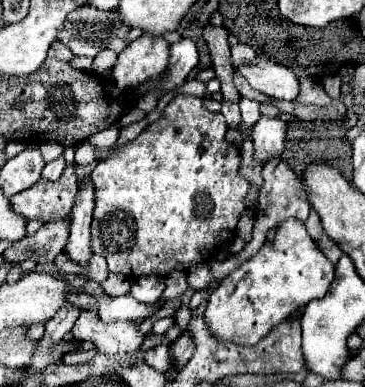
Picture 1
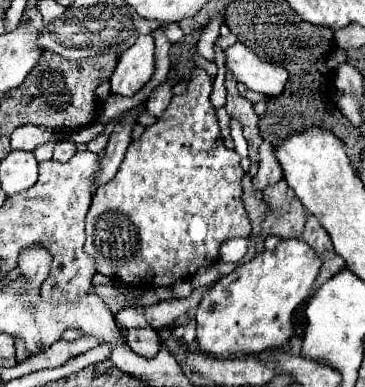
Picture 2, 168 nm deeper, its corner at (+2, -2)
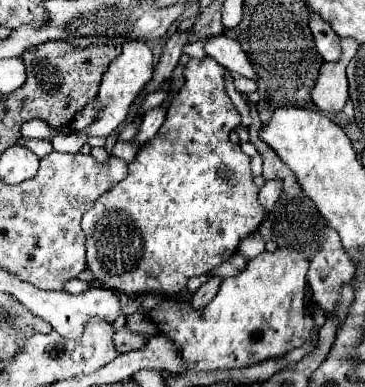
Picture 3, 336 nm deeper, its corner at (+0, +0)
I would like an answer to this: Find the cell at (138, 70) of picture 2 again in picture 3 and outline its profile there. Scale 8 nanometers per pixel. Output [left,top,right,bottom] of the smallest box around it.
[81,40,153,136]

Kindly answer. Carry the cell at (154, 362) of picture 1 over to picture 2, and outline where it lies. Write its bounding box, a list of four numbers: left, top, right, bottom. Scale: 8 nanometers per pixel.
[125,328,161,358]

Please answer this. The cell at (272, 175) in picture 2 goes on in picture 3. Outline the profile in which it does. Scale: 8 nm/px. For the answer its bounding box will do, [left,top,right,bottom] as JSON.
[259,180,281,210]

